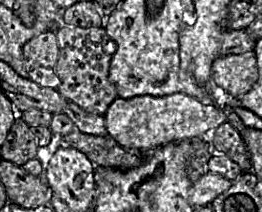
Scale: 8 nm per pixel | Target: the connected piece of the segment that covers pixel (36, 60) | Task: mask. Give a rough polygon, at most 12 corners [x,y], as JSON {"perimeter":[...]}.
{"perimeter":[[55,31],[23,45],[31,81],[57,90]]}

